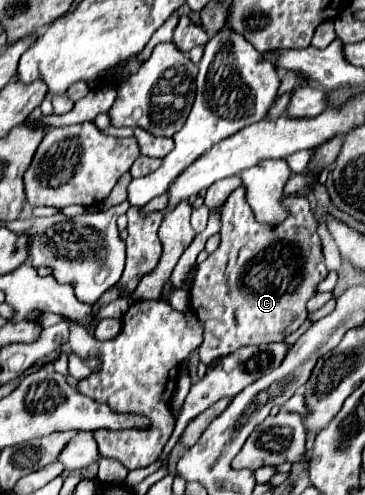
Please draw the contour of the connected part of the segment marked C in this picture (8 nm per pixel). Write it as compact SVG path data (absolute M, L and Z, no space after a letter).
M238 187L236 191L232 191L232 195L228 195L228 199L218 209L218 217L220 217L220 223L222 223L222 227L220 227L220 245L218 245L218 249L214 253L208 255L206 261L196 265L194 277L192 277L192 283L190 283L190 295L192 295L192 307L194 307L192 311L196 313L196 317L200 319L202 327L204 327L204 341L200 345L200 361L204 365L214 363L216 359L236 351L242 345L262 345L262 343L286 339L290 333L294 333L304 323L304 319L306 319L306 301L316 295L318 283L322 279L326 279L326 275L328 275L326 261L324 261L324 251L322 251L322 241L320 241L320 235L318 235L318 221L314 217L314 211L310 207L308 197L284 197L282 199L282 207L288 211L288 217L284 219L284 223L280 223L278 227L270 227L268 223L260 223L252 215L252 207L248 207L248 201L244 199L244 187Z

